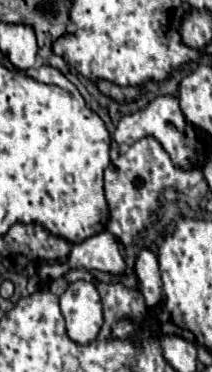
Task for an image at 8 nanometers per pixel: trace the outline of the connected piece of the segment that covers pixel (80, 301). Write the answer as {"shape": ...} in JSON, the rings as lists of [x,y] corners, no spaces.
{"shape":[[[84,280],[69,284],[60,297],[60,309],[66,319],[66,333],[72,341],[88,345],[102,327],[102,303],[96,286]]]}

